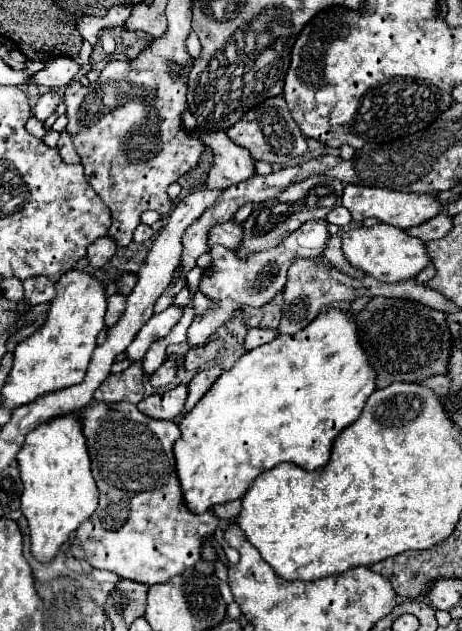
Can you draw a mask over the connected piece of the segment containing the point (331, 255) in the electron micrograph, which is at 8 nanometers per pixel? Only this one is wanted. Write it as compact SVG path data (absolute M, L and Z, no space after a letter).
M334 235L334 237L330 237L330 243L328 243L328 247L326 247L326 253L324 253L324 257L336 267L336 269L356 269L356 267L350 267L350 263L348 263L348 259L344 257L344 253L342 253L342 239L338 237L338 235Z

